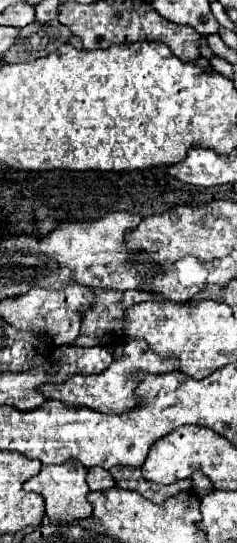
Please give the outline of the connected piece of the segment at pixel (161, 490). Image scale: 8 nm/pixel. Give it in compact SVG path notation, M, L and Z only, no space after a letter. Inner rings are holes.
M135 475L135 487L141 493L145 493L149 501L163 503L171 495L177 495L177 493L183 493L183 491L191 491L191 479L183 479L183 481L177 481L177 483L171 483L171 485L155 485L155 483L149 483L149 481L141 479L139 475Z

